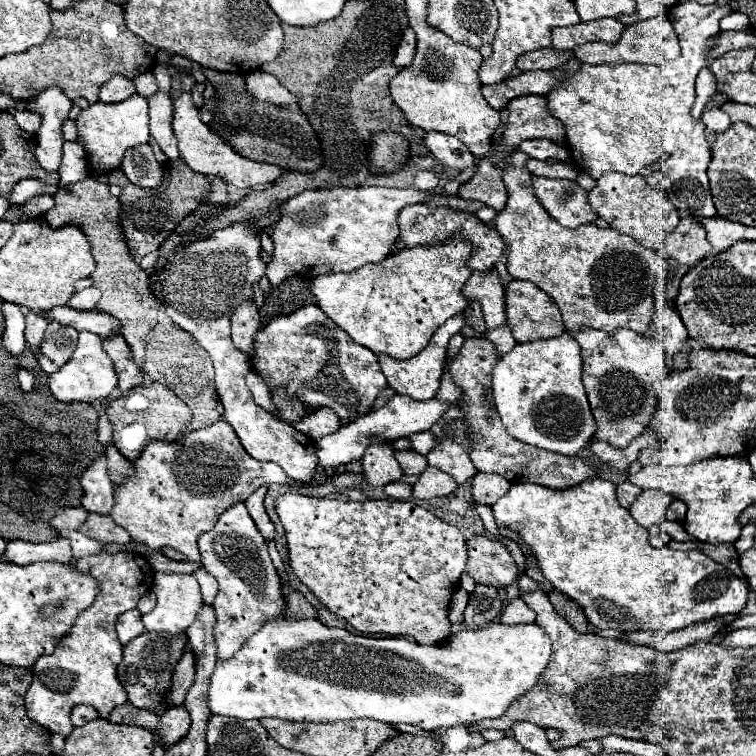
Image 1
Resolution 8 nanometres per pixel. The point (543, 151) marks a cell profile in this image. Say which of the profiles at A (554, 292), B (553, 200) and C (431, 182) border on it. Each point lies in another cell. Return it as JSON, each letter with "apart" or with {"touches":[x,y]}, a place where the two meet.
{"A":{"touches":[524,153]},"B":"apart","C":"apart"}

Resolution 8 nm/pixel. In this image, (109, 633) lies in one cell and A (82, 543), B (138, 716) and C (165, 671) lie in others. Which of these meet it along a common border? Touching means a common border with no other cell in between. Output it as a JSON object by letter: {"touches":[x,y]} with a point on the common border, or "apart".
{"A":{"touches":[90,554]},"B":{"touches":[115,707]},"C":{"touches":[117,676]}}

